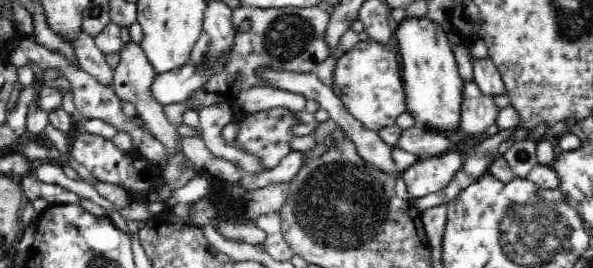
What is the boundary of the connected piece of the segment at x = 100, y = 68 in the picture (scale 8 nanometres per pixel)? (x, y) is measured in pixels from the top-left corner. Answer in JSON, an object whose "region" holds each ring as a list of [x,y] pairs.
{"region":[[[82,29],[72,44],[76,58],[80,63],[80,69],[88,75],[92,75],[105,87],[112,87],[115,73],[106,63],[105,55],[98,49],[93,37]]]}

